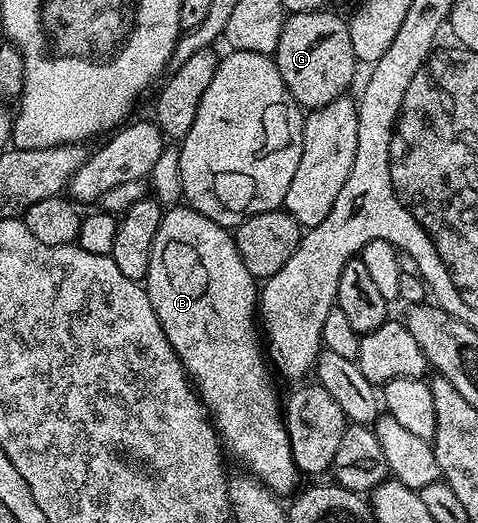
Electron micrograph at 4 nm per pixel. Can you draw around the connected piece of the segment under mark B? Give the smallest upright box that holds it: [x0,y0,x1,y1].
[143,203,299,495]

